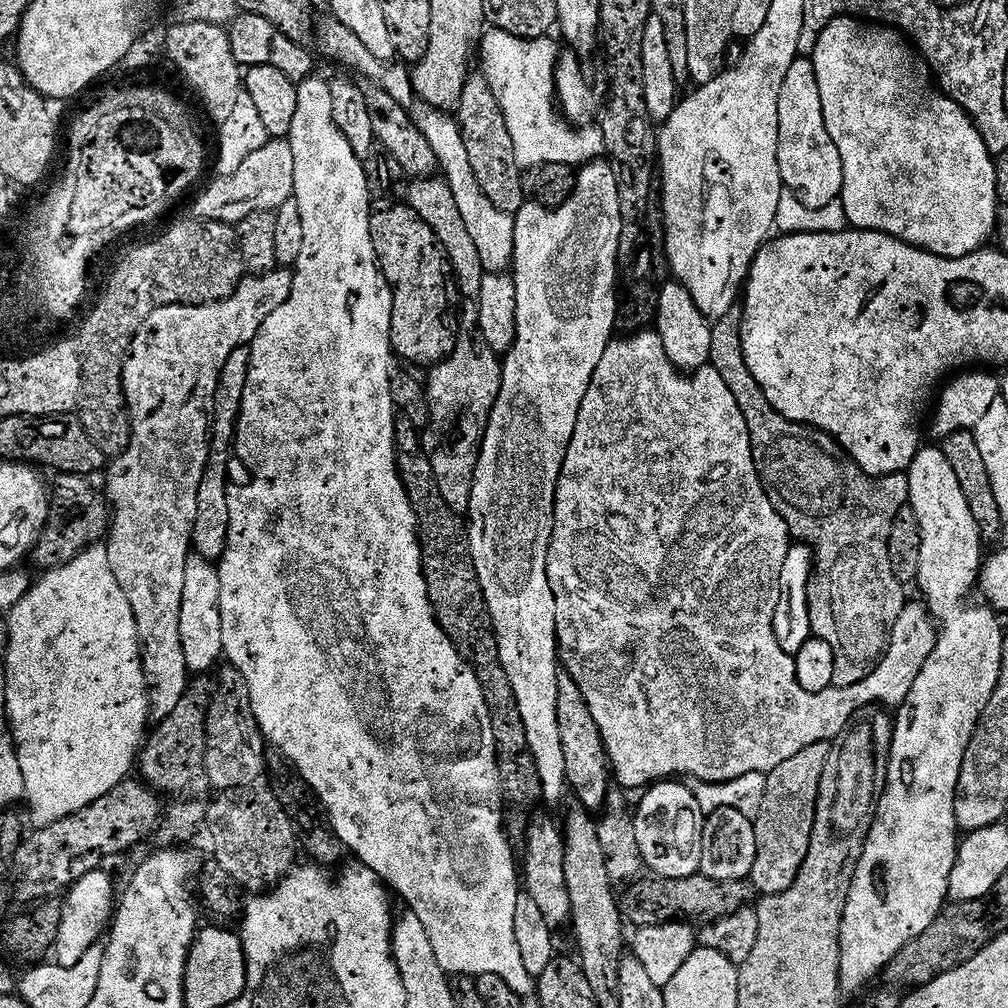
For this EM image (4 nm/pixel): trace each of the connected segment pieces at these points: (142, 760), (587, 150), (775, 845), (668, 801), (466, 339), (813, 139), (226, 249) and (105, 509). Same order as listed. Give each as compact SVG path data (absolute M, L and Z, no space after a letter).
M208 674L197 675L189 683L186 694L182 694L182 702L178 702L167 718L151 729L138 753L139 779L157 794L168 792L158 825L161 849L188 846L202 832L208 819L212 787L206 774L206 718L213 691L213 677Z
M498 27L485 31L484 39L480 41L478 60L479 63L480 60L484 63L482 75L488 79L488 85L494 98L498 98L498 106L502 106L506 118L506 130L510 130L510 142L514 142L514 158L521 169L542 166L543 164L583 166L591 164L593 160L601 159L605 155L603 136L599 134L591 136L590 133L584 132L588 130L577 130L565 119L558 107L556 74L562 48L559 43L557 44L548 36L537 40L527 40L504 32Z
M827 740L814 746L806 746L794 758L782 762L773 772L767 773L766 790L762 794L762 806L754 818L756 825L756 853L750 883L760 896L780 896L798 878L802 862L810 850L810 834L814 834L818 790L822 782L822 770L830 759L831 743Z
M657 782L641 796L644 797L640 800L640 809L635 809L634 819L645 865L655 875L666 878L697 875L702 862L706 814L698 806L691 787L684 782Z
M464 334L456 341L456 349L429 372L432 373L426 376L426 387L430 402L430 418L422 428L423 450L429 458L430 466L433 467L442 498L446 498L450 510L464 514L470 506L474 472L478 466L480 448L483 446L488 420L495 413L495 403L498 402L498 396L502 390L502 374L504 373L502 360L479 335Z
M797 58L790 66L786 82L782 82L782 94L778 94L778 170L785 188L792 190L806 207L820 208L840 199L842 158L830 130L826 130L818 78L808 58Z
M180 220L169 232L161 234L149 244L140 244L132 248L120 260L120 265L112 272L108 280L108 289L100 296L100 301L92 308L92 313L84 320L80 328L80 361L82 362L82 386L78 401L78 418L90 434L90 442L102 450L106 458L115 458L130 446L132 437L132 419L128 413L128 403L124 393L124 359L130 346L146 318L154 314L156 308L175 304L213 304L230 298L234 290L244 281L246 269L240 240L233 225L213 220Z
M61 472L55 479L50 484L48 521L30 553L30 560L40 567L41 573L53 572L55 568L74 562L82 550L91 544L101 543L110 527L110 505L105 493L101 489L99 492L89 477Z

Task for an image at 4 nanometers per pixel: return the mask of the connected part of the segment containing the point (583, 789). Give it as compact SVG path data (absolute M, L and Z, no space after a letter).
M567 674L561 675L558 682L558 730L562 737L562 754L566 754L569 789L580 799L577 801L581 807L593 814L599 813L607 805L610 791L608 753L604 750L598 722L594 722L594 714L590 714L590 706L586 704L582 690Z

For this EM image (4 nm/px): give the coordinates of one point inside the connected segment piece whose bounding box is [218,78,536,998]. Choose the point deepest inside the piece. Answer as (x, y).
(325, 611)

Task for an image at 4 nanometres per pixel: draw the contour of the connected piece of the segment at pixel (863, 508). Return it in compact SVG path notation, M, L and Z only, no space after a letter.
M740 306L712 324L710 366L722 374L722 382L726 382L730 394L734 394L734 402L738 402L738 410L742 410L742 418L746 418L754 462L770 502L789 527L791 539L808 545L814 553L814 567L808 577L812 634L817 640L830 642L830 650L834 650L835 687L851 690L878 666L888 649L894 622L898 622L898 614L902 614L906 603L905 585L890 566L888 543L898 514L908 504L908 477L902 472L889 476L866 474L833 436L778 414L766 394L762 394L762 386L758 386L754 374L750 374L750 366L746 366L746 354L742 350L743 325L744 310Z

